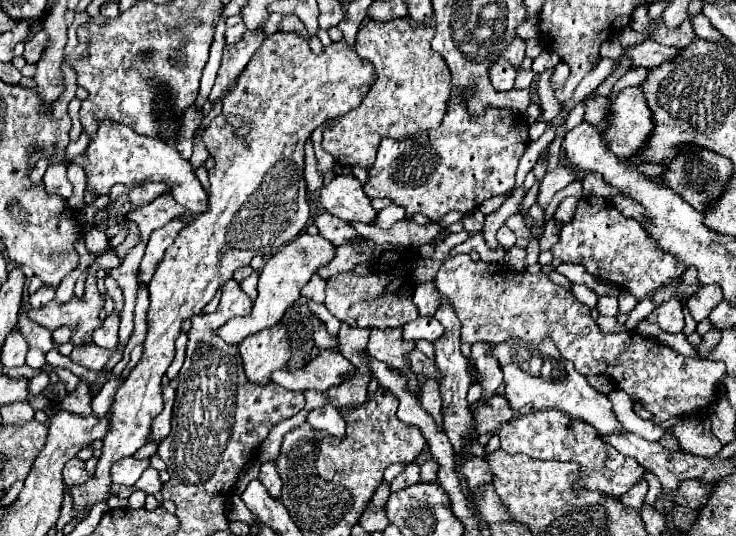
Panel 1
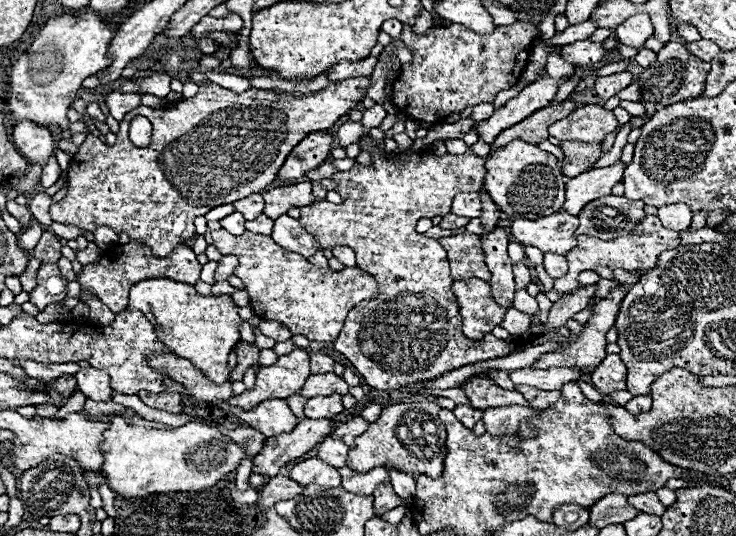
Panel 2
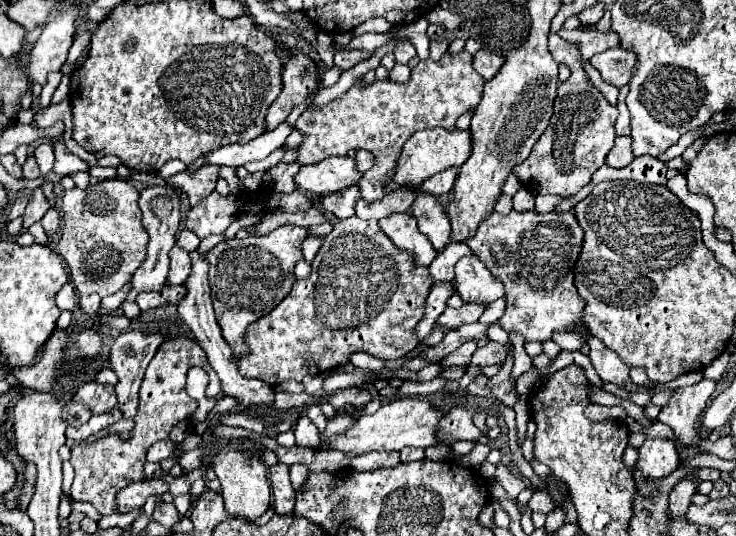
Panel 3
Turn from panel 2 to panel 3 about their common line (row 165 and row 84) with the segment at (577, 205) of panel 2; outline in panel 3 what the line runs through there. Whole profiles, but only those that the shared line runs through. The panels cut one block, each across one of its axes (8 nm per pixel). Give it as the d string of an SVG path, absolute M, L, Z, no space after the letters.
M622 46L610 48L606 52L600 52L590 58L590 64L602 74L602 78L614 86L624 86L632 78L632 68L634 68L636 56Z

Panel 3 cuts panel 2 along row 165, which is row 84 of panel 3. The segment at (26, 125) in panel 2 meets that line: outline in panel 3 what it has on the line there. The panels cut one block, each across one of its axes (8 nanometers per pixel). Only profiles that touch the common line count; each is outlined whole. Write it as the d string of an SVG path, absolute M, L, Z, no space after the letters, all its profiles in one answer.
M74 6L44 26L42 36L28 52L26 74L32 84L44 86L48 72L58 72L64 66L74 38L76 18L78 8Z

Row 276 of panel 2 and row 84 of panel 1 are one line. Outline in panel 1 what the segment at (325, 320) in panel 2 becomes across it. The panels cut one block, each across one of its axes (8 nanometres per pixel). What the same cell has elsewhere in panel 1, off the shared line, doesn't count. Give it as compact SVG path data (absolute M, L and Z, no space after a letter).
M276 32L274 36L264 40L264 46L256 50L248 66L244 68L238 86L224 98L224 114L236 114L242 116L246 122L252 124L250 134L236 136L232 134L234 128L224 120L224 116L218 116L210 122L210 126L202 132L202 140L210 154L214 156L216 164L210 168L210 184L212 194L208 200L208 210L204 214L198 214L194 222L190 222L174 240L174 244L166 250L162 262L158 264L154 278L148 286L150 292L150 308L148 308L148 332L144 340L144 350L140 362L132 368L130 376L122 382L118 388L108 420L110 428L104 436L102 456L96 466L96 476L90 478L82 486L72 486L70 494L74 498L76 512L84 506L92 506L96 502L104 502L110 494L110 476L108 468L126 456L132 456L138 448L142 448L148 442L148 432L152 418L162 412L162 396L160 396L160 380L166 374L168 366L174 360L174 342L180 334L182 322L202 314L202 308L214 298L216 290L228 282L236 268L248 266L254 256L272 256L280 246L288 244L298 236L298 232L304 230L308 218L310 218L310 206L306 200L306 182L304 182L304 144L310 138L310 134L324 124L328 118L342 116L354 108L360 106L368 90L372 88L376 80L374 66L360 58L354 50L354 46L346 44L346 40L332 42L322 54L314 54L306 40L302 40L296 34L284 34Z

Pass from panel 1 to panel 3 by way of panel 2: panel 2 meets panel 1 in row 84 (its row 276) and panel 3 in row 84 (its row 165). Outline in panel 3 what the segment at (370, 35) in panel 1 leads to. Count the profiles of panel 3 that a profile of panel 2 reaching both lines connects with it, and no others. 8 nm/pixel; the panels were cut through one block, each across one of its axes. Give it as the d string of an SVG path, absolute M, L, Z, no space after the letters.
M462 50L458 54L444 54L438 62L420 60L412 68L412 78L404 84L392 80L374 80L370 86L354 84L346 94L326 104L322 110L304 110L296 128L304 132L298 160L300 164L316 164L331 156L346 156L348 150L370 150L376 156L372 170L364 172L358 188L366 202L384 198L384 184L392 180L392 166L400 156L404 142L424 128L456 126L456 120L470 108L476 108L482 98L486 80L472 68L472 56Z

